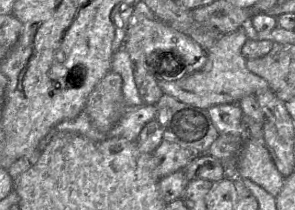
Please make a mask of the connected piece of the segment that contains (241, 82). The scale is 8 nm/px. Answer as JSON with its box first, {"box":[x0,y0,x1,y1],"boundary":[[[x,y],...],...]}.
{"box":[153,29,269,110],"boundary":[[[245,29],[220,35],[207,51],[208,64],[203,70],[181,80],[171,80],[164,75],[153,75],[160,79],[157,81],[157,85],[164,94],[172,96],[184,104],[206,110],[219,104],[238,103],[246,95],[256,95],[259,92],[269,90],[268,82],[247,68],[247,60],[241,52],[247,39]]]}

